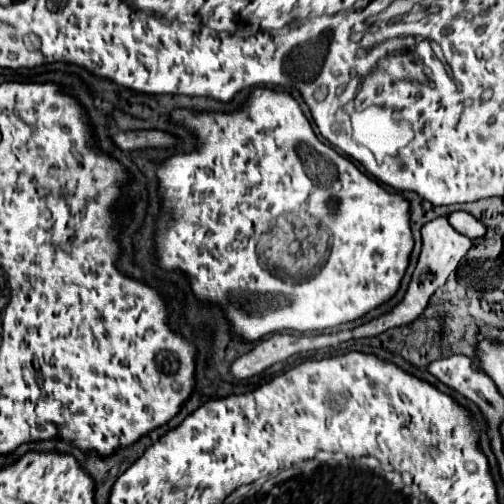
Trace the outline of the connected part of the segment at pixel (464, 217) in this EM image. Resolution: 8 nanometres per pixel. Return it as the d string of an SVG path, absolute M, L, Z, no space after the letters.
M466 211L450 213L448 221L452 227L456 227L456 231L460 231L462 235L466 235L470 239L478 239L480 235L484 235L484 223L480 223L480 219L476 219L474 215L470 215Z

